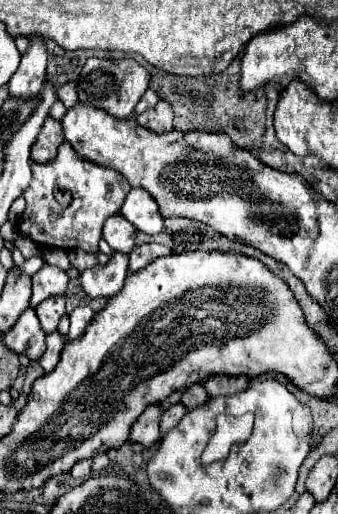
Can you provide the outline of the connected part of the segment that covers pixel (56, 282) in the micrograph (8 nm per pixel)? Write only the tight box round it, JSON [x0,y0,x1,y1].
[31,265,67,307]

